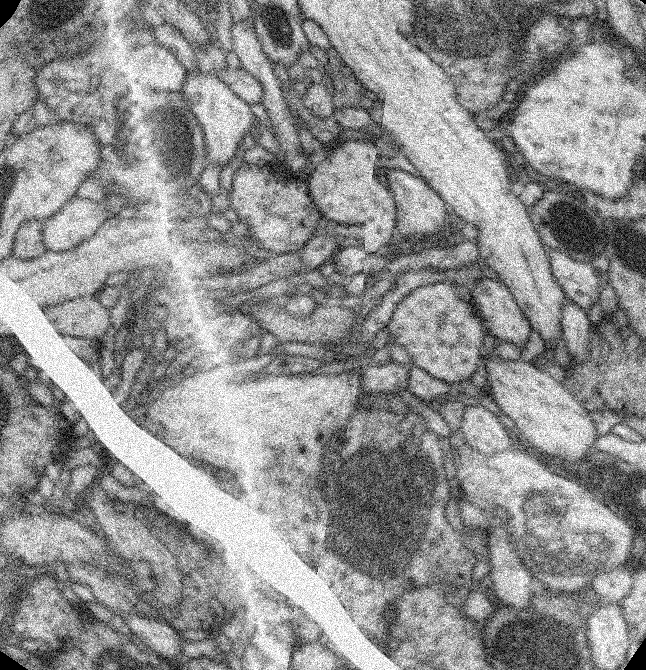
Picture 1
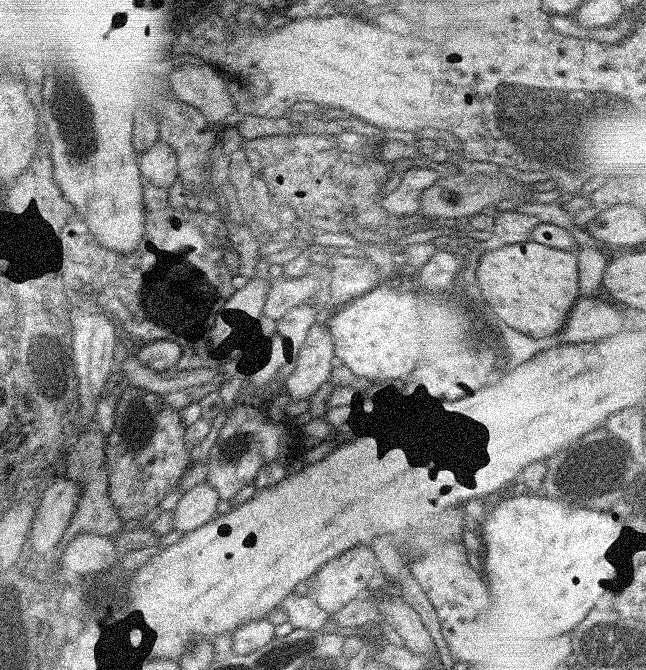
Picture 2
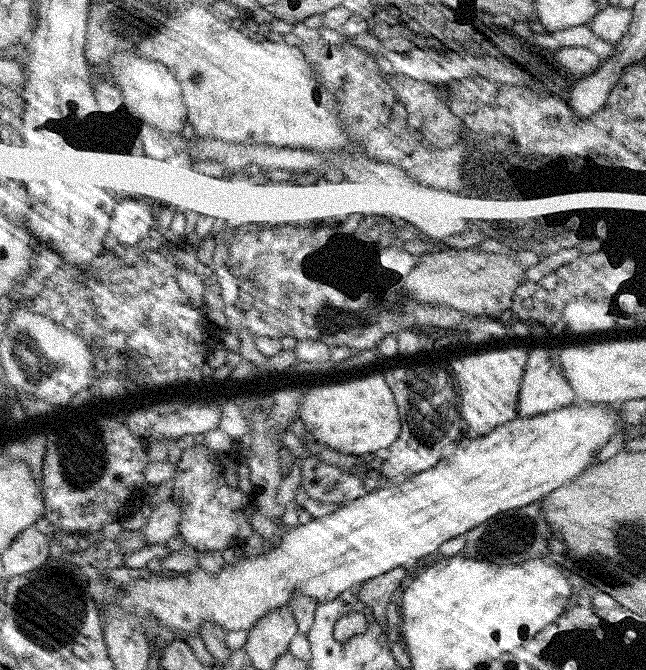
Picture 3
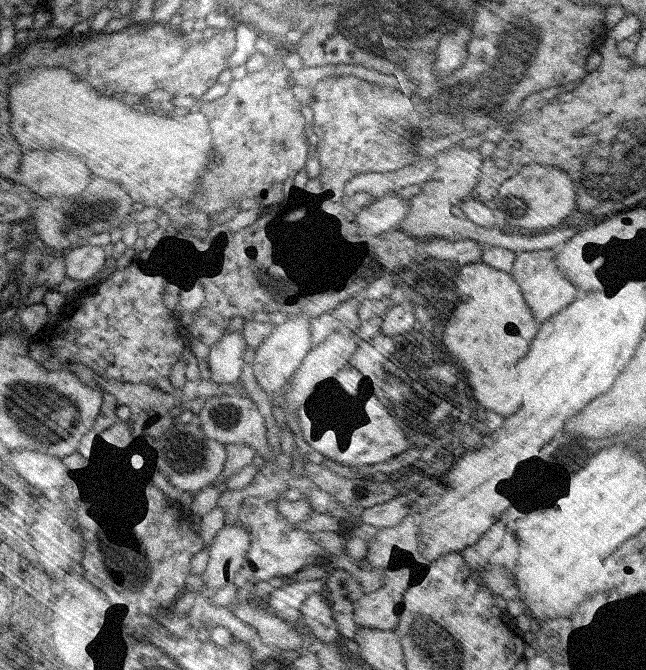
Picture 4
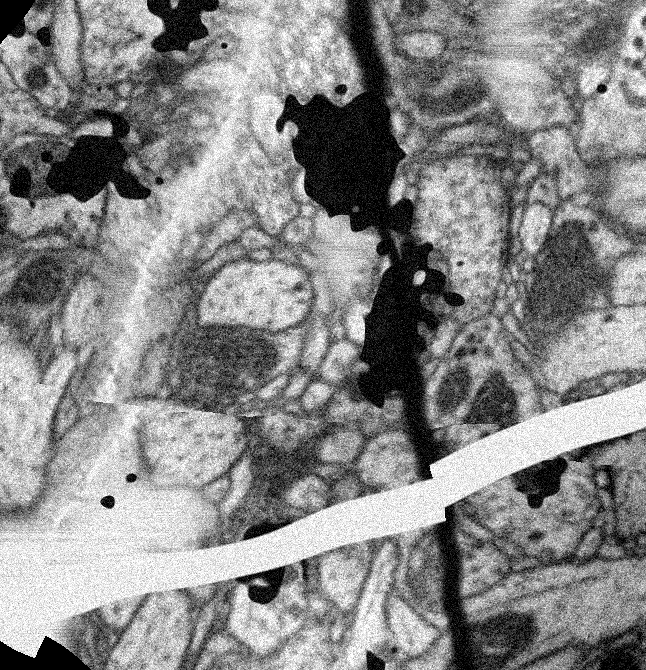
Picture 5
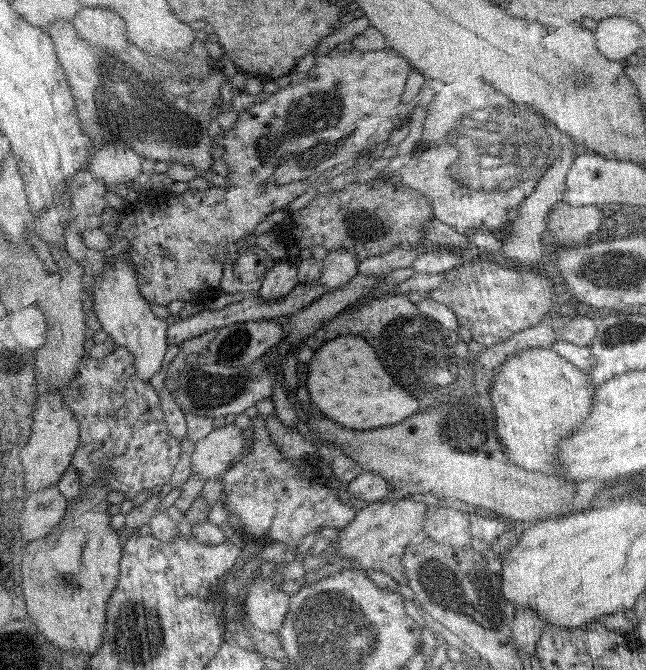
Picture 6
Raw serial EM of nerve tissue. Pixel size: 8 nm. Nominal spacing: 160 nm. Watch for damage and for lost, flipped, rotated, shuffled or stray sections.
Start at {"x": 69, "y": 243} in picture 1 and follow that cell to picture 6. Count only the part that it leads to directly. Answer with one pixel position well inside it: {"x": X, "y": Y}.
{"x": 119, "y": 163}

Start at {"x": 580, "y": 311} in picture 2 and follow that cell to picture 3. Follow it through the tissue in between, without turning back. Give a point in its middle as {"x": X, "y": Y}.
{"x": 541, "y": 387}

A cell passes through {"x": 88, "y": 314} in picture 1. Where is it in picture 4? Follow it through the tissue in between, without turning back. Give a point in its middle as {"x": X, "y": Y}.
{"x": 51, "y": 173}

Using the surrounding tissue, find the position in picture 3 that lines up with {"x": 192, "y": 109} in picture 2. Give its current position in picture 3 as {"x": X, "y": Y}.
{"x": 165, "y": 144}

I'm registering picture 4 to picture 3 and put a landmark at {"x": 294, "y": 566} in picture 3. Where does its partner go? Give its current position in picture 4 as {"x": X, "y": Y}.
{"x": 365, "y": 566}

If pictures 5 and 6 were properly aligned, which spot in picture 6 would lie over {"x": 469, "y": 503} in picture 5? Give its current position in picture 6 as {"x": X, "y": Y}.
{"x": 396, "y": 123}

